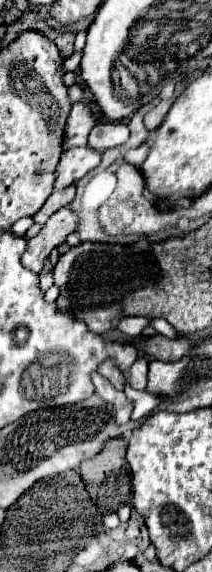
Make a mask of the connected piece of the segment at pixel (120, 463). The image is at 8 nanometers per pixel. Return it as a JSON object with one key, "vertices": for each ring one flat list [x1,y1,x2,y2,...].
{"vertices":[[117,437,117,439,109,441,99,455,87,459,79,467,79,473,83,477,83,483,85,483,91,499,97,503,99,511,103,511,103,513,113,513,121,505,131,503,133,489,131,489,131,471,129,471,127,459,125,459,125,449,127,449,127,441,123,437]]}

